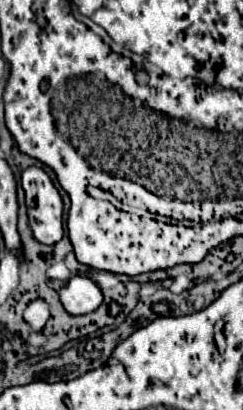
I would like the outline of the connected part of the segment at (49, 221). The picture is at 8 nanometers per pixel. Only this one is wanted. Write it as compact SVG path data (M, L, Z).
M28 167L22 173L22 187L26 191L28 217L34 237L44 245L58 243L64 235L64 201L50 175L42 167Z

